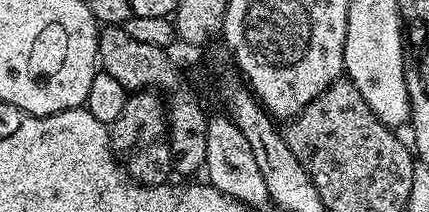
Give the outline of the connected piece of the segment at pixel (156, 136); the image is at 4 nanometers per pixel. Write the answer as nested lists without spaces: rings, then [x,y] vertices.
[[[136,91],[125,96],[122,111],[110,122],[112,152],[139,185],[162,185],[174,173],[174,156],[169,145],[166,105],[152,91]]]

